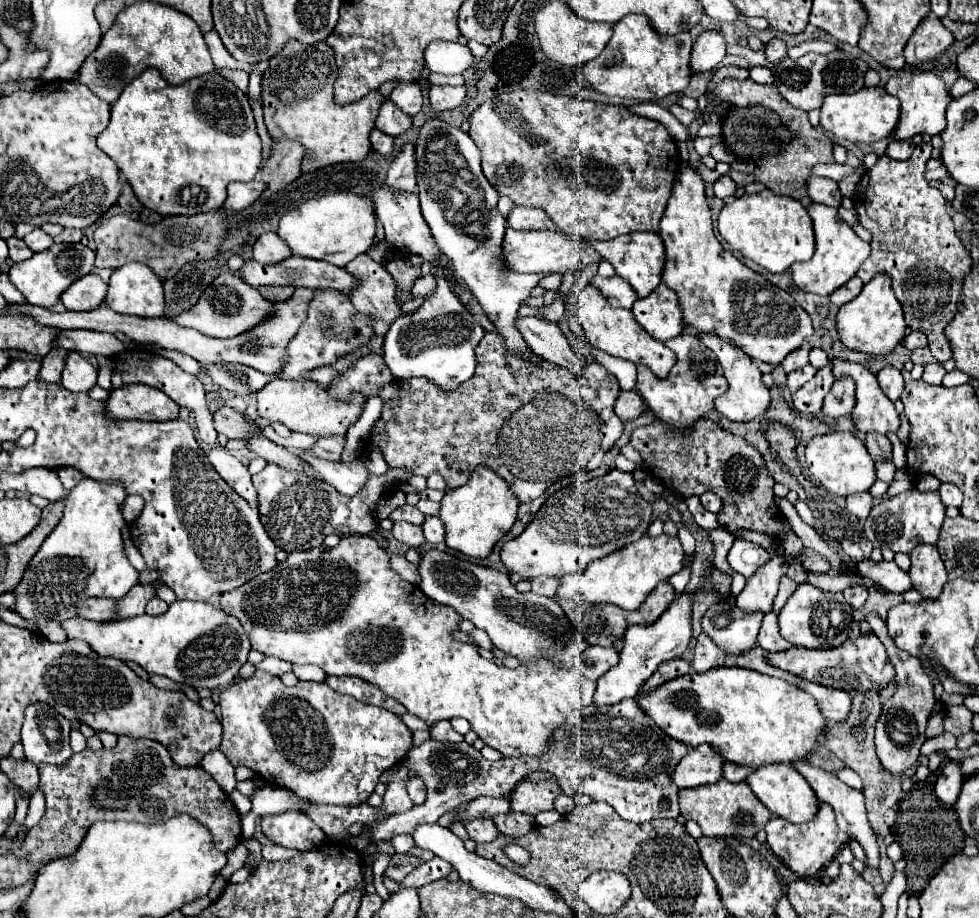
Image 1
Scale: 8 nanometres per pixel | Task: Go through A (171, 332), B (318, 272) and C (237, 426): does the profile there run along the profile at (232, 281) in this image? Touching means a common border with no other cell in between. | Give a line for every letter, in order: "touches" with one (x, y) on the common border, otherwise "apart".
A: touches (221, 337)
B: touches (247, 282)
C: apart

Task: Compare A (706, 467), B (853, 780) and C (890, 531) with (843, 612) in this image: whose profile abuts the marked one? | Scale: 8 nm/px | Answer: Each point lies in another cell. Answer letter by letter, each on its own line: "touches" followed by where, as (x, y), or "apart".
A: apart
B: apart
C: apart

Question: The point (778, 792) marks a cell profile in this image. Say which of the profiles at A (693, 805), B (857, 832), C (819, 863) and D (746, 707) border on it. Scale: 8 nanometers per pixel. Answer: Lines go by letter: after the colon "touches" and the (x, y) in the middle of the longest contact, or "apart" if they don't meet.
A: touches (758, 798)
B: touches (807, 782)
C: touches (800, 822)
D: touches (773, 763)

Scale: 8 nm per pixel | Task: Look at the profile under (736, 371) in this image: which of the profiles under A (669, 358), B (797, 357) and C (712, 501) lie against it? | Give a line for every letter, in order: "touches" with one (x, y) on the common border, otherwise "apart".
A: apart
B: apart
C: apart

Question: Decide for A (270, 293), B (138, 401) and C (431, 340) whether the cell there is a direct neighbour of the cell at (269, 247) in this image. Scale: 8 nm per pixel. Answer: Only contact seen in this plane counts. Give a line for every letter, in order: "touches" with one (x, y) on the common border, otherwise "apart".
A: apart
B: apart
C: apart

